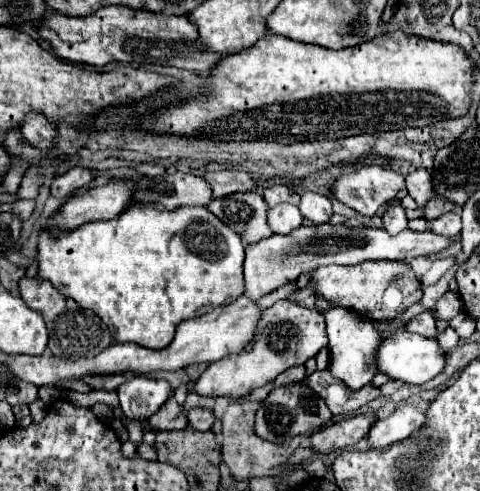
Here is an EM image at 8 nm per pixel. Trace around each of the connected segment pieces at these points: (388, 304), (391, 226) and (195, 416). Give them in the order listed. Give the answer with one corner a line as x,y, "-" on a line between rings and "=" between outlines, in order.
364,261
358,265
324,265
314,271
316,295
352,309
372,321
392,321
422,299
422,285
406,261
=
390,207
390,209
386,209
384,215
382,215
382,221
384,221
384,229
388,233
392,233
392,235
404,231
406,225
408,225
408,219
406,219
406,213
404,213
402,207
=
196,407
196,409
190,409
188,411
188,425
198,429
198,431
208,431
214,423
214,413
210,409
202,409
202,407

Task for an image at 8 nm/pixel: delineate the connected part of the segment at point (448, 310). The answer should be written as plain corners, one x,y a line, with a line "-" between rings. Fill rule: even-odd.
448,291
438,299
438,303
432,307
432,311
434,311
436,319
450,321
463,311
463,304
458,293

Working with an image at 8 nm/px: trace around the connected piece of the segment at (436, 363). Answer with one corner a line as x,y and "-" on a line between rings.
402,331
396,337
388,337
382,341
378,349
378,369
380,373
388,373
392,379
402,379
404,383
422,385
434,379
446,367
446,353
440,349
438,339
428,339
418,333

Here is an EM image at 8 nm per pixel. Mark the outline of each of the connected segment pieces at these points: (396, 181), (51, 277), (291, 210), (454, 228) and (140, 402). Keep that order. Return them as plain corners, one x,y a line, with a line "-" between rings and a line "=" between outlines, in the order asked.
368,165
360,171
346,173
330,187
338,201
368,217
372,217
386,201
394,199
398,191
406,189
400,173
378,165
=
134,203
116,219
86,223
68,235
58,229
40,231
38,263
38,277
48,279
62,295
72,297
78,305
94,309
118,343
136,343
148,349
168,347
182,321
236,301
244,293
242,241
238,233
218,221
206,207
178,207
166,211
=
280,203
268,211
268,225
274,233
286,235
292,229
302,225
302,215
296,205
290,203
=
456,211
444,213
442,217
438,217
438,219
432,221
430,231
436,233
436,235
444,235
444,237
458,235
460,233
460,215
=
134,377
118,387
120,407
128,419
148,421
172,395
170,383
148,377

